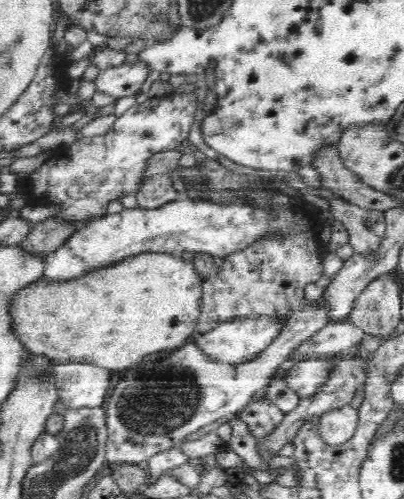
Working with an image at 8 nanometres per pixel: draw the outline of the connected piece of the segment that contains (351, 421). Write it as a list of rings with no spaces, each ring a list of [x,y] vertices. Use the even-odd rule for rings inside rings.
[[[350,406],[333,410],[316,420],[318,432],[323,443],[329,447],[347,444],[355,436],[358,422],[358,410]]]

